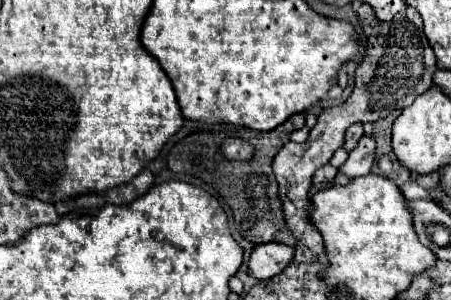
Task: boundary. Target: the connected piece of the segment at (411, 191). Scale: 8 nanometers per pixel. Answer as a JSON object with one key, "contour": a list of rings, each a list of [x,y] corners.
{"contour":[[[415,177],[409,183],[403,183],[399,189],[401,189],[401,193],[403,193],[405,199],[421,199],[421,197],[429,199],[429,193],[421,185],[417,185]]]}

